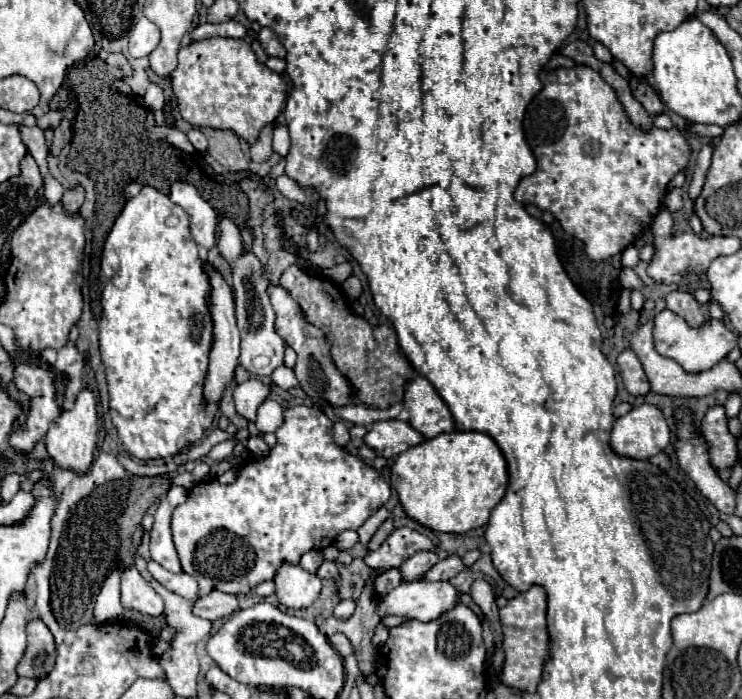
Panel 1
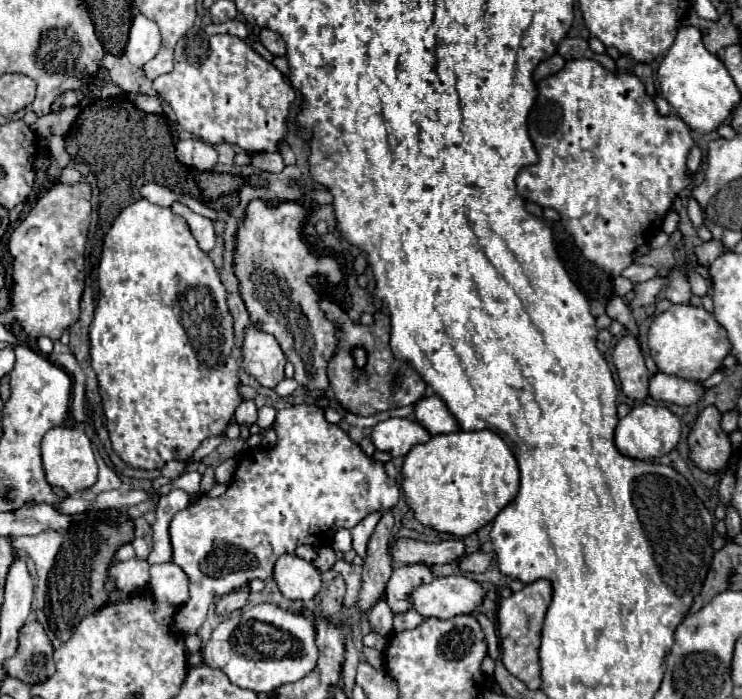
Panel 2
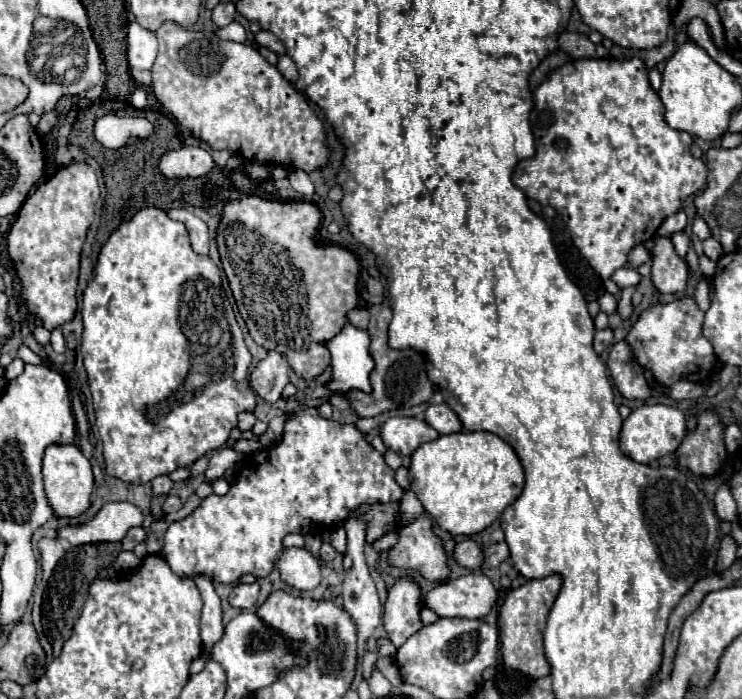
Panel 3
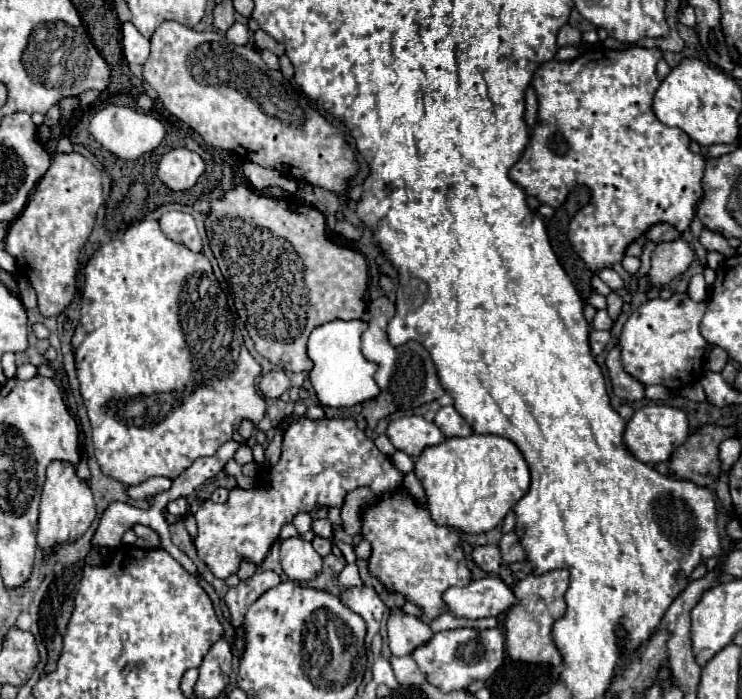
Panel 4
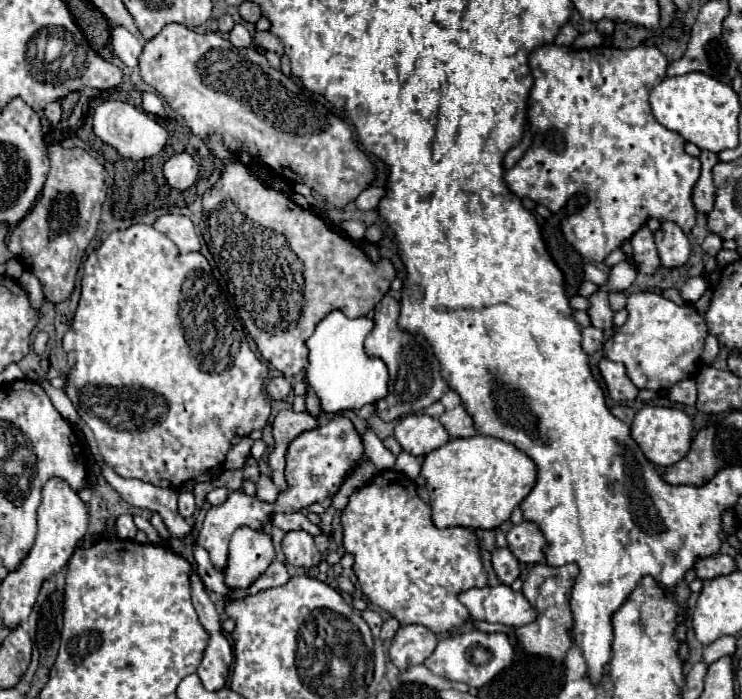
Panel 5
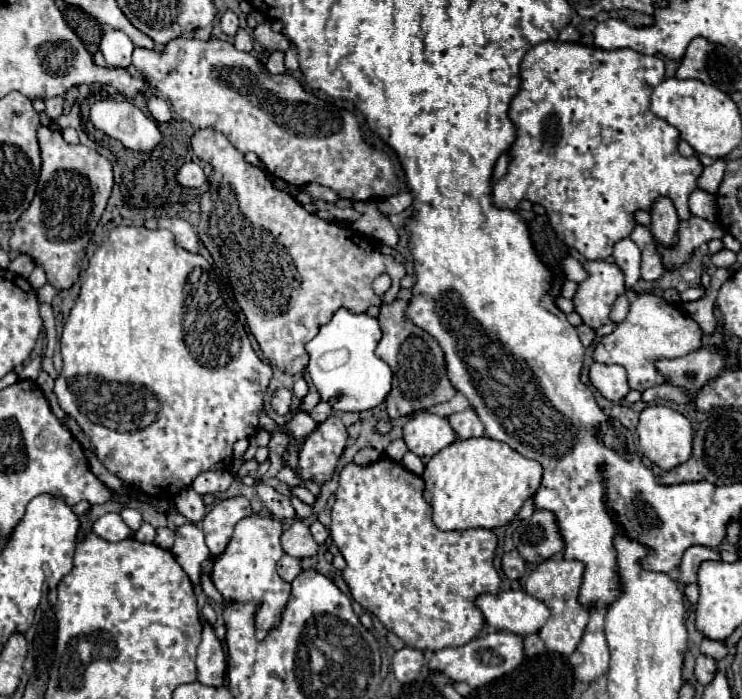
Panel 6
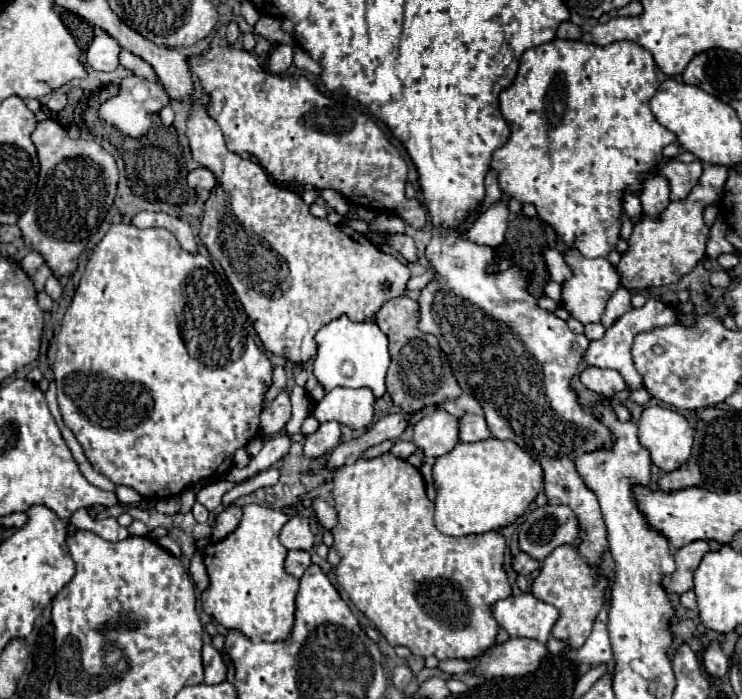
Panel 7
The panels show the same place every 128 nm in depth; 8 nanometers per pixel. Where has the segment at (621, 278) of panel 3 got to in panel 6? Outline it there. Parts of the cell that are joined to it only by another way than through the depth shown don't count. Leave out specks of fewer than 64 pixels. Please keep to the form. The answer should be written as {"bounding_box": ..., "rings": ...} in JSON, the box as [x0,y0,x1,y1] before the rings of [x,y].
{"bounding_box":[562,256,586,282],"rings":[[[570,256],[564,258],[562,260],[562,270],[564,270],[566,278],[572,280],[572,282],[582,282],[586,278],[586,270],[582,268],[582,264],[576,258],[570,258]]]}

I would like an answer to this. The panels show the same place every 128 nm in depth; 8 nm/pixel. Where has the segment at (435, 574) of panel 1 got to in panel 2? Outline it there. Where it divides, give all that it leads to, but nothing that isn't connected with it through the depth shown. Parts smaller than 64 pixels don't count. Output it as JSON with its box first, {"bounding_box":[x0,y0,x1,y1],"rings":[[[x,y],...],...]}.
{"bounding_box":[458,552,494,572],"rings":[[[474,552],[460,558],[458,564],[464,572],[486,572],[492,558],[494,558],[494,552]]]}

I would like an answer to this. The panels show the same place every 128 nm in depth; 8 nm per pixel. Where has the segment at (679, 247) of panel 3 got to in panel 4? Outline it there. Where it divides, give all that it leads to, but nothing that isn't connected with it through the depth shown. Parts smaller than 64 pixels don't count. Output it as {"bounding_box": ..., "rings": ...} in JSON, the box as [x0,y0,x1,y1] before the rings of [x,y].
{"bounding_box":[646,224,680,242],"rings":[[[654,224],[648,232],[646,232],[646,238],[652,240],[652,242],[662,242],[662,240],[674,240],[678,238],[680,232],[676,228],[672,228],[670,224]]]}

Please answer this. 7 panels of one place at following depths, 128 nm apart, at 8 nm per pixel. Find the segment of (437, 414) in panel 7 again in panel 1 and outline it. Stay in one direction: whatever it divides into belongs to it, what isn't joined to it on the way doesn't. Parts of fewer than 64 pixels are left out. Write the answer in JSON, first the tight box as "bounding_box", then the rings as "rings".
{"bounding_box":[364,420,424,460],"rings":[[[402,420],[374,422],[364,438],[366,446],[370,446],[378,456],[384,456],[386,460],[406,452],[408,448],[420,444],[422,440],[424,436]]]}

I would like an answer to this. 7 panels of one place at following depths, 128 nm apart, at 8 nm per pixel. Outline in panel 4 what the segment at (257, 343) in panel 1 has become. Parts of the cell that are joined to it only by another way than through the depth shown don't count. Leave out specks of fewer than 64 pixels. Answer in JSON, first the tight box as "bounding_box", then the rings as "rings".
{"bounding_box":[258,372,292,398],"rings":[[[268,372],[260,378],[258,386],[266,398],[280,398],[280,394],[286,392],[292,384],[284,372]]]}

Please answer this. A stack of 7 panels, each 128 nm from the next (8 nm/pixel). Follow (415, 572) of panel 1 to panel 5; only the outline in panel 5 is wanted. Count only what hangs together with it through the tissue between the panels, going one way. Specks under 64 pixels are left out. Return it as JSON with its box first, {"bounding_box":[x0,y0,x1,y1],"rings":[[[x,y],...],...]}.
{"bounding_box":[390,626,438,672],"rings":[[[404,626],[396,632],[390,646],[390,660],[404,672],[410,666],[422,664],[436,648],[438,638],[424,626]]]}

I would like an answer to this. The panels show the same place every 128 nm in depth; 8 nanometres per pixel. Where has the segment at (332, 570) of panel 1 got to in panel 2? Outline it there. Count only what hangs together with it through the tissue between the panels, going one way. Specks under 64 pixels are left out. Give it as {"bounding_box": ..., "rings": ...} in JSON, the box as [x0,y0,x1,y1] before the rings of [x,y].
{"bounding_box":[314,546,336,572],"rings":[[[324,546],[324,548],[320,548],[320,550],[318,550],[318,556],[316,556],[316,560],[314,560],[314,564],[318,566],[320,572],[330,570],[334,562],[336,562],[336,554],[334,554],[332,546]]]}

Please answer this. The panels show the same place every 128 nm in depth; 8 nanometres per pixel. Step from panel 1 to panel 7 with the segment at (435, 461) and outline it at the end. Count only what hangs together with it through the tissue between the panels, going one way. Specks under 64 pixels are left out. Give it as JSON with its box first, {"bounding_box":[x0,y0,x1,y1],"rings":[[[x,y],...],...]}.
{"bounding_box":[434,438,544,536],"rings":[[[488,438],[482,442],[464,444],[458,442],[454,454],[444,454],[434,462],[434,486],[436,486],[436,528],[448,536],[464,536],[464,534],[484,534],[490,530],[500,530],[520,518],[526,508],[534,502],[534,498],[544,490],[544,472],[542,466],[526,454],[512,440]]]}

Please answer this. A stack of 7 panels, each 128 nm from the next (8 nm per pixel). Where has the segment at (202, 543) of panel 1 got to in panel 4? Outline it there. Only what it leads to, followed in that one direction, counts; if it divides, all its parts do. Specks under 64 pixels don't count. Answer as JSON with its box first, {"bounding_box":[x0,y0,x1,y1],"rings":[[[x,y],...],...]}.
{"bounding_box":[194,418,402,580],"rings":[[[302,418],[286,428],[284,444],[282,444],[282,456],[276,466],[272,466],[268,474],[268,486],[260,486],[254,490],[242,490],[234,488],[230,490],[230,496],[224,504],[216,504],[212,500],[206,500],[200,510],[194,514],[198,522],[198,538],[194,540],[194,546],[198,550],[198,556],[206,562],[206,566],[212,570],[212,574],[220,580],[228,578],[238,570],[240,558],[248,558],[256,564],[260,564],[270,550],[272,542],[278,538],[280,528],[290,522],[298,512],[310,512],[316,506],[342,506],[346,492],[358,488],[358,486],[370,486],[376,496],[388,496],[392,488],[402,484],[402,474],[392,466],[390,458],[384,456],[374,442],[356,426],[350,418],[336,418],[336,420],[308,420]]]}

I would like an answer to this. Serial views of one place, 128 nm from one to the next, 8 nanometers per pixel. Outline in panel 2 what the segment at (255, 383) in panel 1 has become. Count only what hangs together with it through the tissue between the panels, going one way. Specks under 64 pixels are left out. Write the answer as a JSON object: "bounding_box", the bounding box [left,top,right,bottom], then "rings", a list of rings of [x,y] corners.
{"bounding_box":[236,400,258,426],"rings":[[[244,400],[238,408],[236,408],[236,424],[240,426],[252,426],[258,418],[258,410],[254,406],[254,400]]]}

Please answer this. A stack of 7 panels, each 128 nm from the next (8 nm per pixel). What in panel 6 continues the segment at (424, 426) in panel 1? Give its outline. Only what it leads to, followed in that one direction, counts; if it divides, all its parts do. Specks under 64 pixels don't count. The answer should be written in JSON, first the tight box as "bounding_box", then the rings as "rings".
{"bounding_box":[448,410,484,440],"rings":[[[474,410],[456,412],[448,420],[450,420],[450,424],[452,424],[452,428],[460,440],[484,436],[484,426],[482,426],[482,422]]]}

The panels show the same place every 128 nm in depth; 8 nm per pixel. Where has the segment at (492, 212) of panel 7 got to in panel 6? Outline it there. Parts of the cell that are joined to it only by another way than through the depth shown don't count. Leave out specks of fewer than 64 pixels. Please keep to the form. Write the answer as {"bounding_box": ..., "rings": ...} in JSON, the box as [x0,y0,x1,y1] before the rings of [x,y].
{"bounding_box":[492,40,704,260],"rings":[[[560,40],[542,42],[542,44],[532,46],[526,52],[526,56],[524,56],[524,60],[520,64],[520,80],[522,80],[522,88],[520,88],[518,96],[514,98],[514,102],[510,106],[510,112],[508,112],[512,124],[516,126],[516,140],[514,140],[514,144],[508,150],[508,154],[510,154],[508,172],[492,190],[492,202],[496,204],[496,208],[502,208],[502,210],[512,210],[514,208],[516,210],[516,204],[520,200],[530,200],[534,204],[544,206],[546,212],[548,212],[548,220],[550,220],[554,232],[558,234],[558,238],[562,238],[562,242],[566,246],[578,250],[586,260],[606,260],[612,254],[614,244],[618,240],[630,236],[632,228],[636,226],[634,212],[636,210],[650,210],[652,202],[658,196],[668,196],[674,202],[674,206],[678,210],[678,216],[682,220],[686,220],[690,216],[688,196],[696,190],[696,178],[698,178],[698,174],[702,172],[704,166],[694,156],[692,158],[684,158],[684,156],[678,154],[676,146],[678,146],[680,134],[676,132],[676,128],[668,126],[662,118],[652,114],[650,108],[648,108],[650,94],[652,94],[654,86],[658,86],[664,80],[664,60],[660,56],[646,56],[646,54],[640,54],[636,50],[630,50],[630,48],[602,50],[602,48],[590,48],[590,46],[584,46],[584,44],[572,44],[572,42],[560,42]]]}

